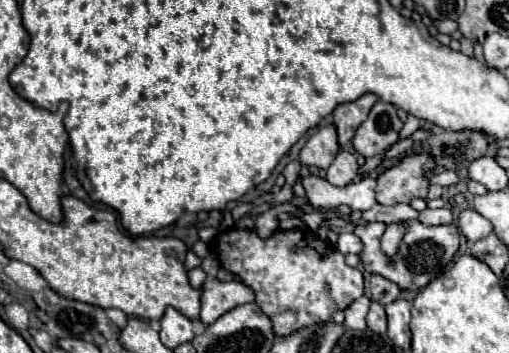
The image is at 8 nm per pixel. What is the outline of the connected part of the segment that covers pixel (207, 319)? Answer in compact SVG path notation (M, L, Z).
M214 253L203 259L201 268L207 273L206 282L202 284L202 294L200 294L200 322L202 324L212 324L218 320L222 314L232 310L234 306L254 302L254 292L238 282L220 282L216 278L216 271L211 271L211 267L217 267L218 259Z

